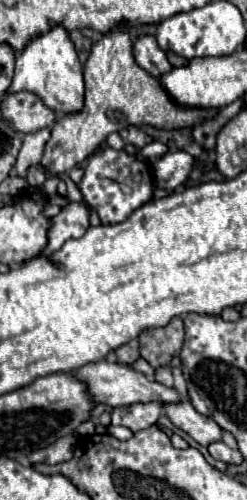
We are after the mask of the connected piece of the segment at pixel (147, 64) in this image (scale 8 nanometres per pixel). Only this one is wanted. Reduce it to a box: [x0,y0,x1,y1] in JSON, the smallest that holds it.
[134,35,172,77]

